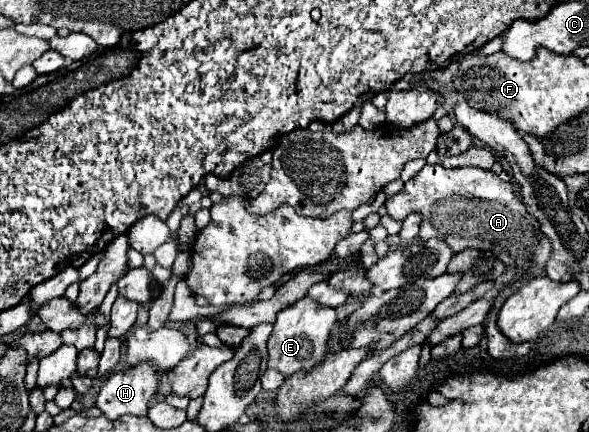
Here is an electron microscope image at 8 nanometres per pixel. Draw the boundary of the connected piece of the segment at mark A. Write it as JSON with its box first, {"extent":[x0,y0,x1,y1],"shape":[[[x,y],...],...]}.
{"extent":[386,165,552,277],"shape":[[[424,165],[422,171],[404,183],[404,189],[386,201],[388,215],[404,221],[410,213],[420,213],[420,241],[432,237],[448,243],[452,253],[464,249],[494,251],[506,267],[514,267],[522,277],[544,277],[552,243],[540,231],[540,223],[526,211],[520,193],[512,183],[502,181],[492,171],[482,169],[446,169],[442,165]]]}

